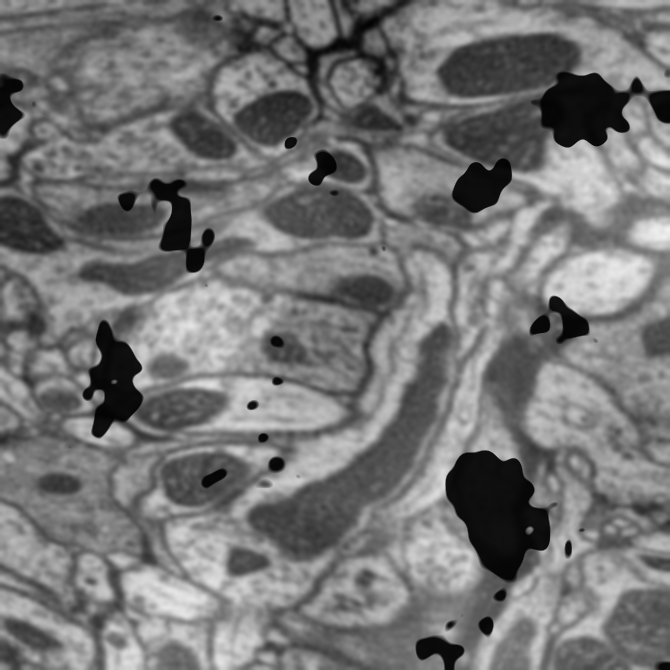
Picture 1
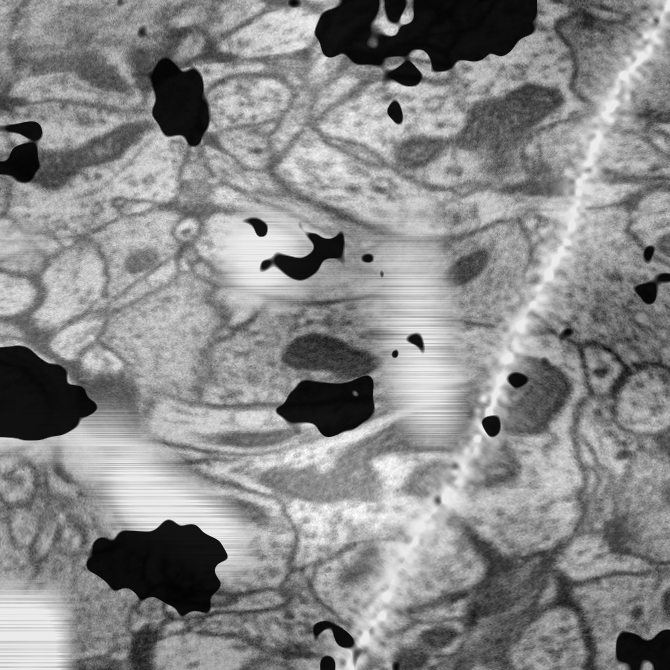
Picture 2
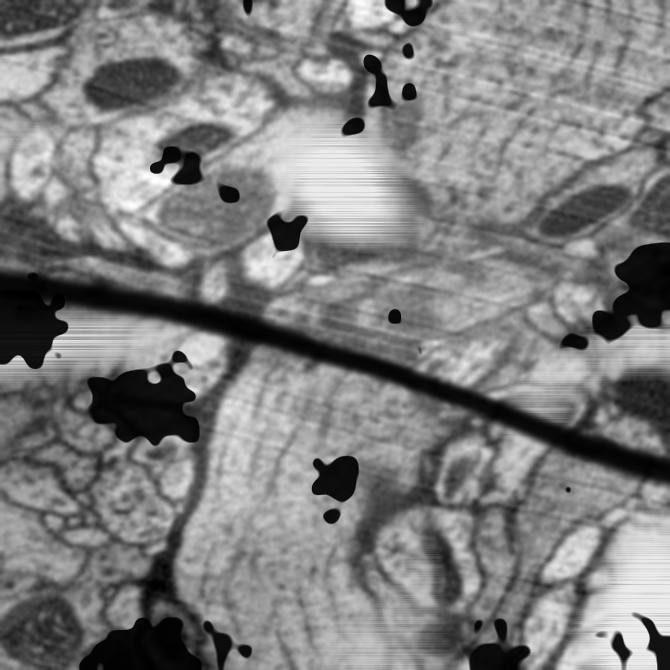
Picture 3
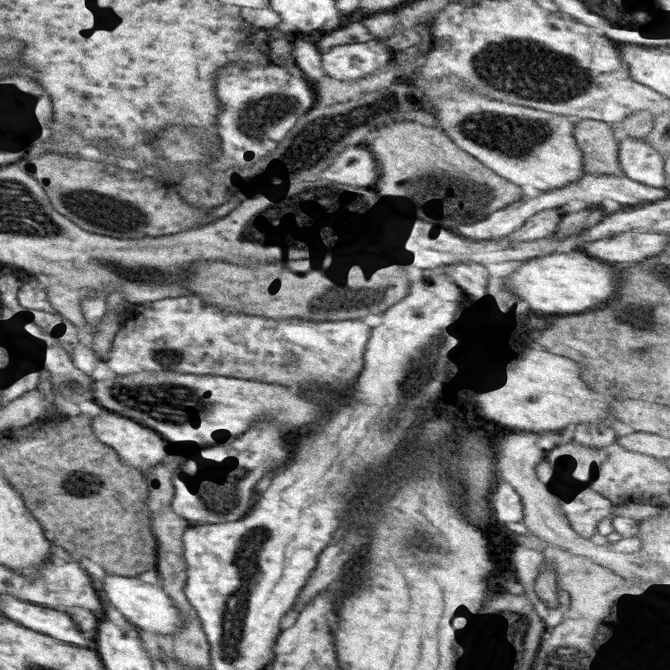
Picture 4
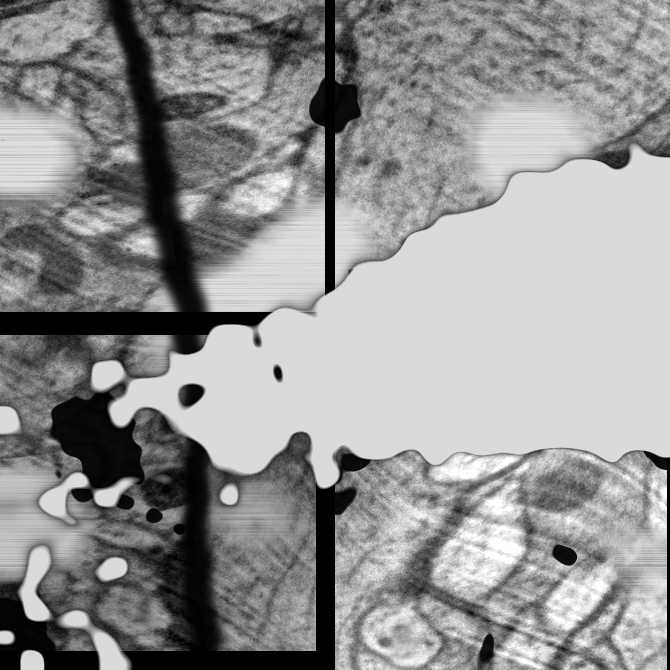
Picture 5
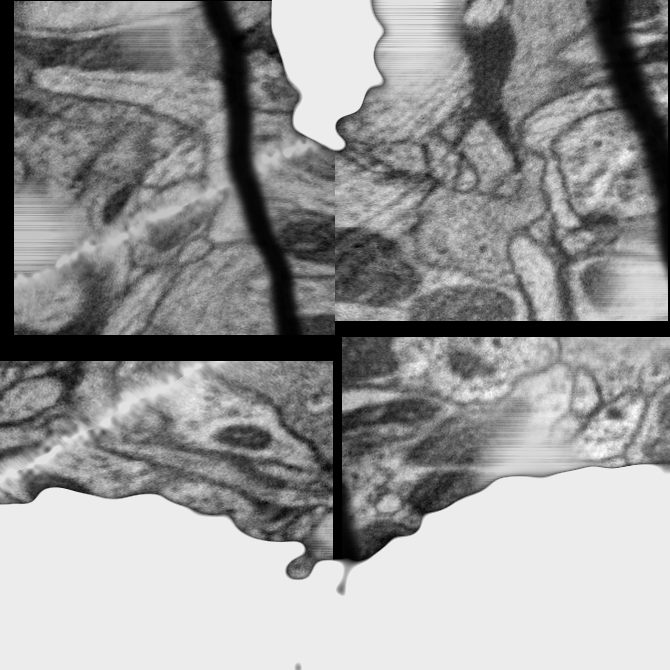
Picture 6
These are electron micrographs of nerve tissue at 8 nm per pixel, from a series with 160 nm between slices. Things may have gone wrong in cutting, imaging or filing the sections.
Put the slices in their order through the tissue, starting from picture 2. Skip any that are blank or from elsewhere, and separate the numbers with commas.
2, 6, 1, 4, 3, 5

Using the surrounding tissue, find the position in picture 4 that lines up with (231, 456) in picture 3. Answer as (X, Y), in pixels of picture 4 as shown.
(442, 473)

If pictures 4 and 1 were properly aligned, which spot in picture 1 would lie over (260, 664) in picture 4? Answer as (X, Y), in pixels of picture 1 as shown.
(251, 639)

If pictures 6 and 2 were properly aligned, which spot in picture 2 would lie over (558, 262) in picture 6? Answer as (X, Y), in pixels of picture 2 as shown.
(167, 628)

